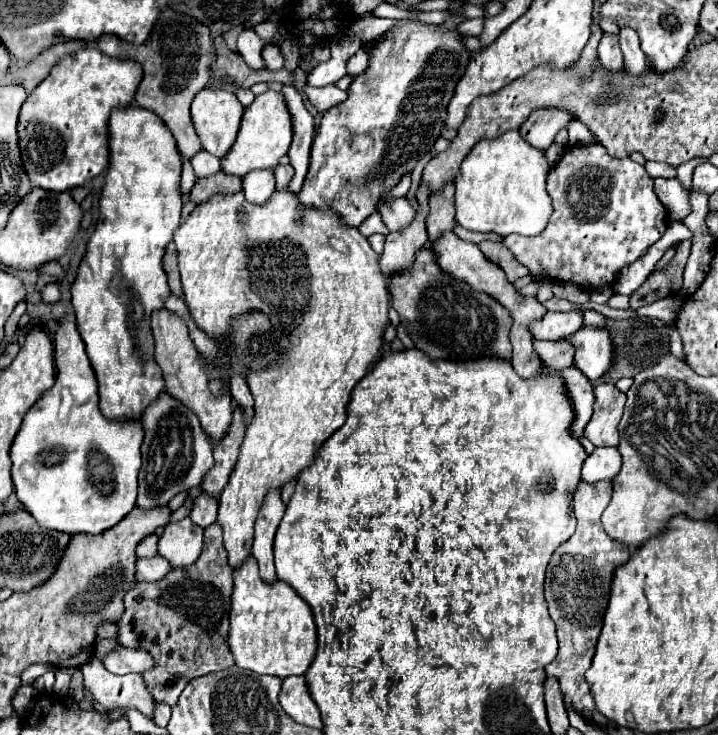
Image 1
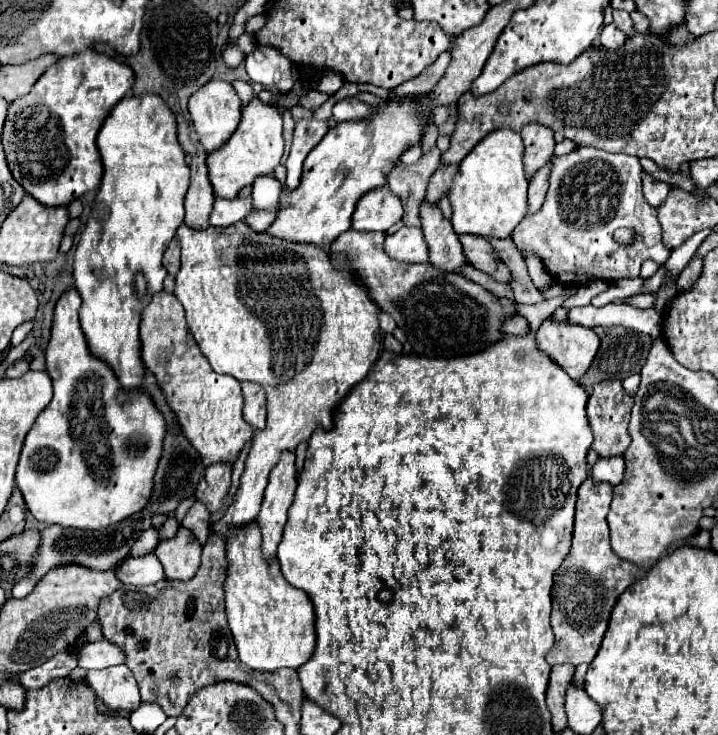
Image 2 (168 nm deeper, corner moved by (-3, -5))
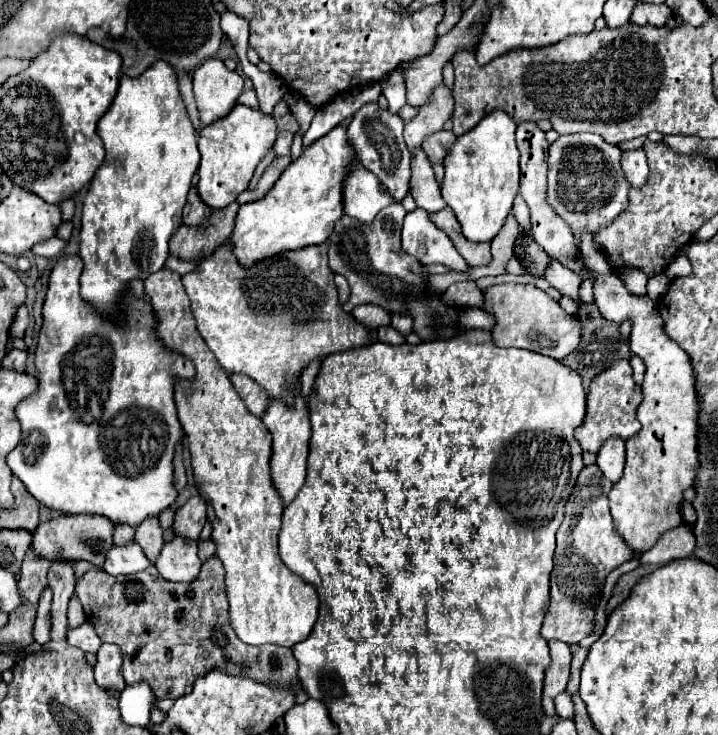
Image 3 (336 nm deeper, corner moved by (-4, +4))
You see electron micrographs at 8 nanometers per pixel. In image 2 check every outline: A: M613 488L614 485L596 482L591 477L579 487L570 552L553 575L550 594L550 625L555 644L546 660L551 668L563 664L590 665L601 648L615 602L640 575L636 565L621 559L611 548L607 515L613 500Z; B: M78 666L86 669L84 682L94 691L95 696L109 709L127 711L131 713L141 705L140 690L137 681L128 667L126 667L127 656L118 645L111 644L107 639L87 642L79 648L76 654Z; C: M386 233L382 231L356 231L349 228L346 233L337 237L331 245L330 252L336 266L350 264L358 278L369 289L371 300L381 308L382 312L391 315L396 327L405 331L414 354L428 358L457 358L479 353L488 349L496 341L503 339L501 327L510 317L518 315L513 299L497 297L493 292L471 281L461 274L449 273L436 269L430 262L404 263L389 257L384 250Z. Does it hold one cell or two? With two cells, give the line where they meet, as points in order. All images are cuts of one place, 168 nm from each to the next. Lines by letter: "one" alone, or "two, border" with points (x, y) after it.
A: one
B: two, border (125, 665), (118, 664), (107, 668), (87, 670)
C: one

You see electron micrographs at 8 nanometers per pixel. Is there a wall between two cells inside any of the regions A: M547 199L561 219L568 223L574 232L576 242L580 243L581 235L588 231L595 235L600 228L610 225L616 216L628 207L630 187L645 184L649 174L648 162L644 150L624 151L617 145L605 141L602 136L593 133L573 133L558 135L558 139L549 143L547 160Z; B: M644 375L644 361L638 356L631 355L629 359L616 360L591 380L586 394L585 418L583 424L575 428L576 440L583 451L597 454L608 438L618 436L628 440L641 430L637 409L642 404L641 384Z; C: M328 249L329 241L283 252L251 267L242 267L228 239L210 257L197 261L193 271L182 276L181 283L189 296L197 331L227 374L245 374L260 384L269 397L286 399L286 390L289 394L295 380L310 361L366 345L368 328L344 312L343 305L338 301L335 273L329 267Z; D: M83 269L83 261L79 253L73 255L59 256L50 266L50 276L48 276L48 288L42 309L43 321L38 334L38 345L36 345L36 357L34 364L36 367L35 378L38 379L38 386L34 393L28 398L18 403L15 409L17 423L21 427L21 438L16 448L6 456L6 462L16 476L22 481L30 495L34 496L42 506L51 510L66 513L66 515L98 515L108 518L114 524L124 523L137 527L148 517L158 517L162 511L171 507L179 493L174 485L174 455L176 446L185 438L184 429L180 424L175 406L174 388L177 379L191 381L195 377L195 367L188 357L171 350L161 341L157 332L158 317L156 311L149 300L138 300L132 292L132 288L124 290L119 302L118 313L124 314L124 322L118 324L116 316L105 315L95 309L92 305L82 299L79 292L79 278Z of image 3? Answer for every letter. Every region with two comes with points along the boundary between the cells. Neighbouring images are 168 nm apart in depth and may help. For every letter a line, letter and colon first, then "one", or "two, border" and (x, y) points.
A: two, border (623, 152), (619, 163), (623, 176), (631, 186)
B: two, border (629, 359), (632, 378), (640, 385)
C: one
D: one

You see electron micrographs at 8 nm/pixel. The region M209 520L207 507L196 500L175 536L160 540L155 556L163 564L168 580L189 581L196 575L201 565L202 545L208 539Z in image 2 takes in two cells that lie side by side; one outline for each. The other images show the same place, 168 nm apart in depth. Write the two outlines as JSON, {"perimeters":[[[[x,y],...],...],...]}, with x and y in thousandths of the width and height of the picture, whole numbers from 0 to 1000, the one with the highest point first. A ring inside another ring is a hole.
{"perimeters":[[[[273,680],[273,684],[270,684],[260,699],[258,699],[258,705],[252,709],[252,716],[269,724],[273,735],[277,735],[277,740],[281,743],[287,739],[287,733],[290,733],[292,721],[291,707],[292,702],[288,690]]],[[[251,716],[242,731],[223,735],[216,756],[227,767],[234,789],[263,790],[280,769],[281,743],[269,724]]]]}

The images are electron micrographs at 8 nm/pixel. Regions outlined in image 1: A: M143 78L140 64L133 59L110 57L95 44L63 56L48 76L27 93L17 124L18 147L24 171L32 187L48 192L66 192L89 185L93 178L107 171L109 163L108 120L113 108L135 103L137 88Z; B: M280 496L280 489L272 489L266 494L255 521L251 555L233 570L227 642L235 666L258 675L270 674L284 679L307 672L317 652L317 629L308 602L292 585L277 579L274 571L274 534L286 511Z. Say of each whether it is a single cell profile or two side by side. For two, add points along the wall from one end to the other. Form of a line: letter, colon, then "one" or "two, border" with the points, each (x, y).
A: one
B: two, border (251, 554), (257, 563), (259, 575), (265, 581), (271, 583), (277, 579)

